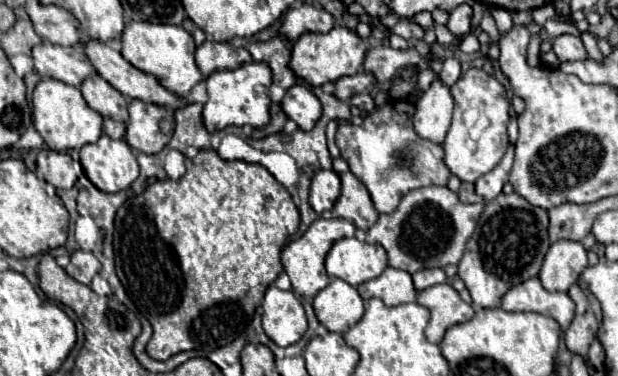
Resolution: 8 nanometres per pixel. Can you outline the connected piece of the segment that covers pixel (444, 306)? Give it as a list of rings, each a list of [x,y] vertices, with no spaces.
[[[449,283],[423,289],[417,295],[417,303],[431,311],[431,319],[425,329],[431,343],[439,343],[451,325],[465,323],[473,317],[473,307],[465,303]]]

